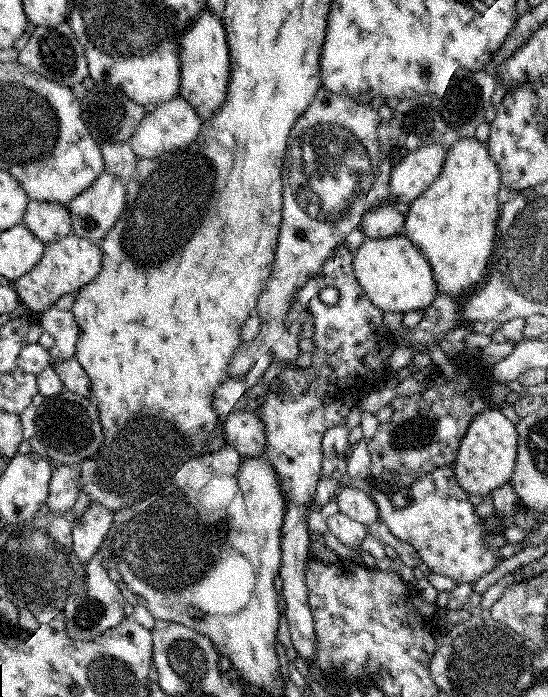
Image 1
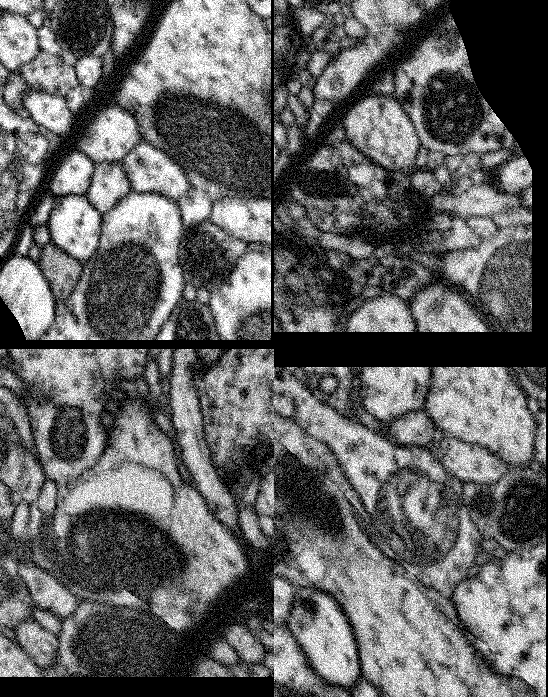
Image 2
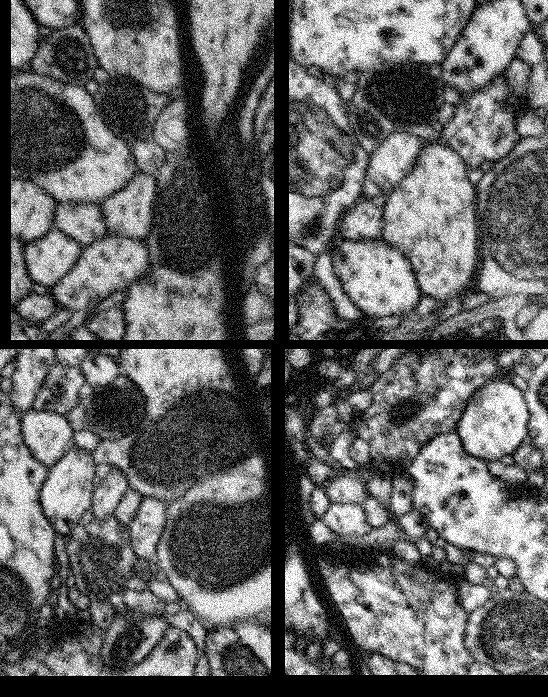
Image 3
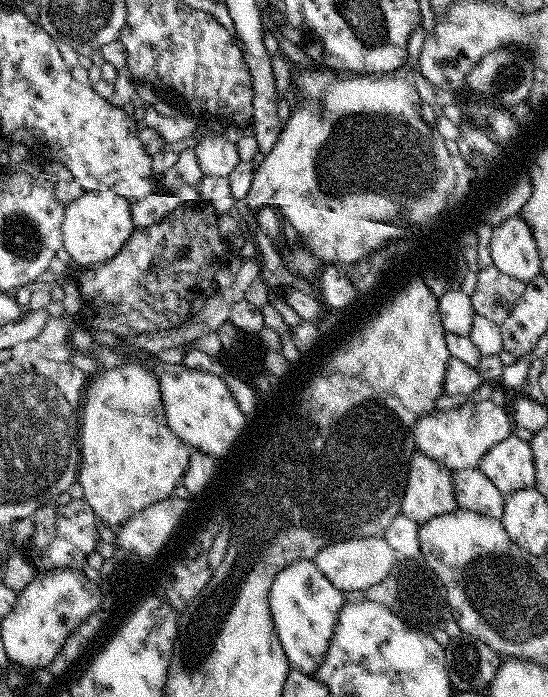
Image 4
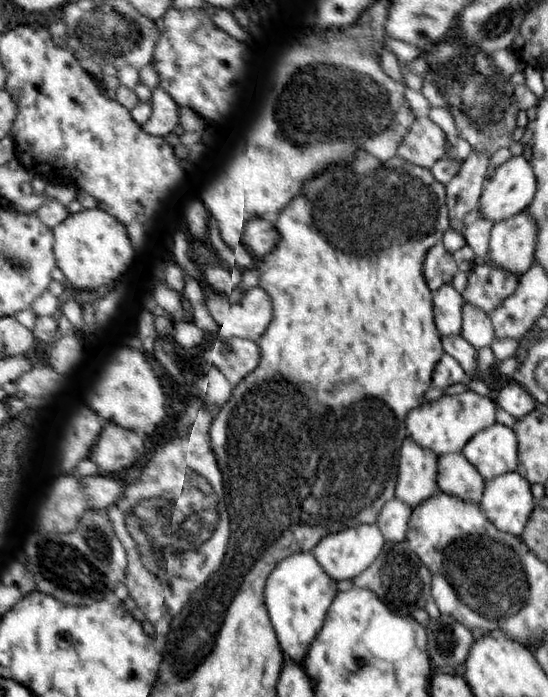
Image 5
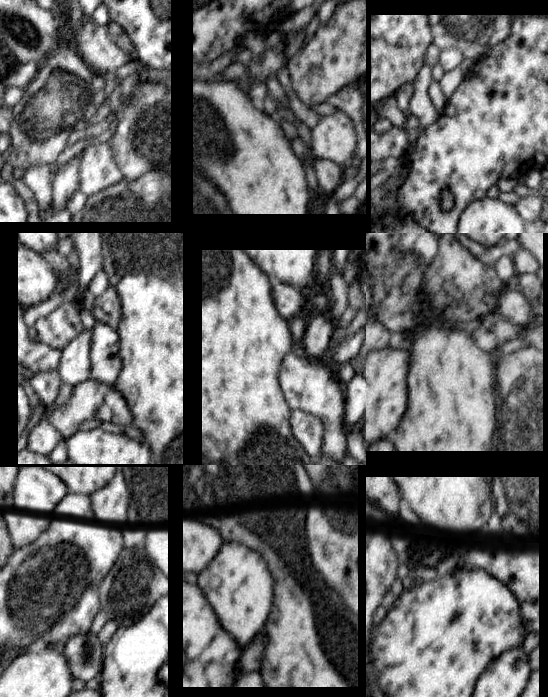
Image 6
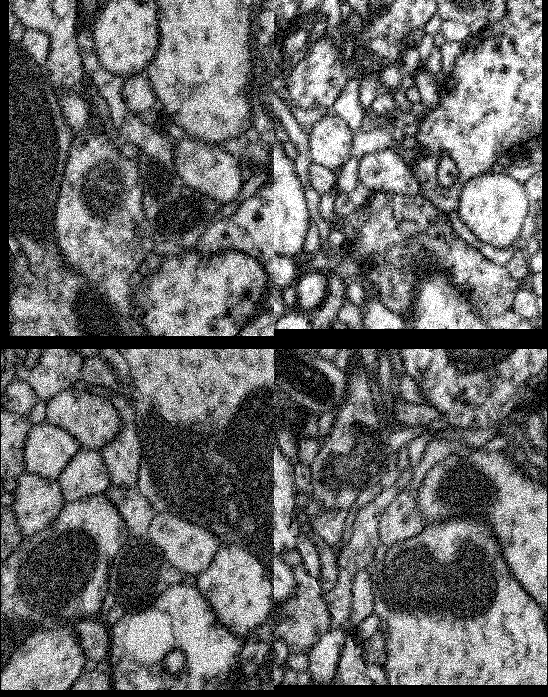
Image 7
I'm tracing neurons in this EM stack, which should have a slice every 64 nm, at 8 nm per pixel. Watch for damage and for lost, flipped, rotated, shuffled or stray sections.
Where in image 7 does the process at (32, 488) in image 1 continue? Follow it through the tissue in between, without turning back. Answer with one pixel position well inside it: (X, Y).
(280, 532)

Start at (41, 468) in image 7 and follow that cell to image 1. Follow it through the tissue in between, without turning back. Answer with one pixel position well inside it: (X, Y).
(12, 252)

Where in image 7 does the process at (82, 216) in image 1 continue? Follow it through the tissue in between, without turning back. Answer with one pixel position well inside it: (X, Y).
(121, 457)

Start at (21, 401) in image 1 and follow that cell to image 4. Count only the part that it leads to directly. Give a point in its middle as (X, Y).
(496, 293)

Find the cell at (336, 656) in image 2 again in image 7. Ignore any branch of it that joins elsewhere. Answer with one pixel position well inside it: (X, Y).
(236, 585)

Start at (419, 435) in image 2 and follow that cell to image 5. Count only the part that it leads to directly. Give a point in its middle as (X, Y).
(122, 446)

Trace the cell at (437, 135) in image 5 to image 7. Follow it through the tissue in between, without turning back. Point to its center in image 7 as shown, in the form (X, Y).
(400, 520)

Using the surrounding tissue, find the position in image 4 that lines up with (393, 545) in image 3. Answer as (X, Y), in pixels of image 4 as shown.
(180, 121)

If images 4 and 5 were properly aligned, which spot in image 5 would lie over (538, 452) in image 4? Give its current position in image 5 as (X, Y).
(527, 437)

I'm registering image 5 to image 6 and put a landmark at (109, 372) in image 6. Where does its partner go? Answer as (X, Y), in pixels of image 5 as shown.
(440, 334)

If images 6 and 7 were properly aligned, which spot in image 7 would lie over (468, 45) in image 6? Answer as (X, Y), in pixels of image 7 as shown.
(468, 21)

